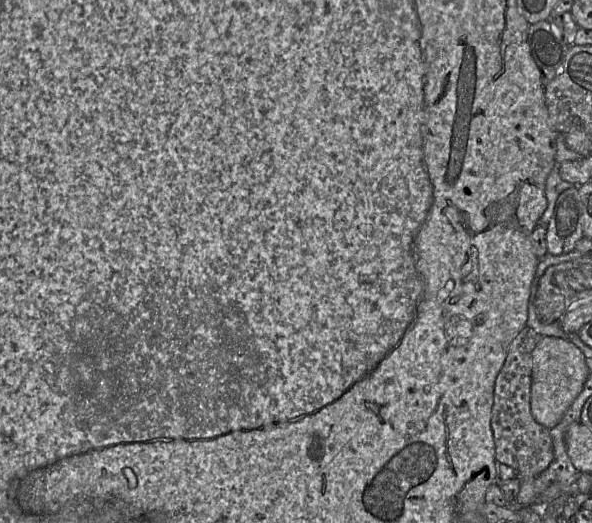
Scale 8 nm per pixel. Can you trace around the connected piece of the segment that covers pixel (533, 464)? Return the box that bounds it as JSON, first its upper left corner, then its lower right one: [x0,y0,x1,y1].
[491,326,554,478]

